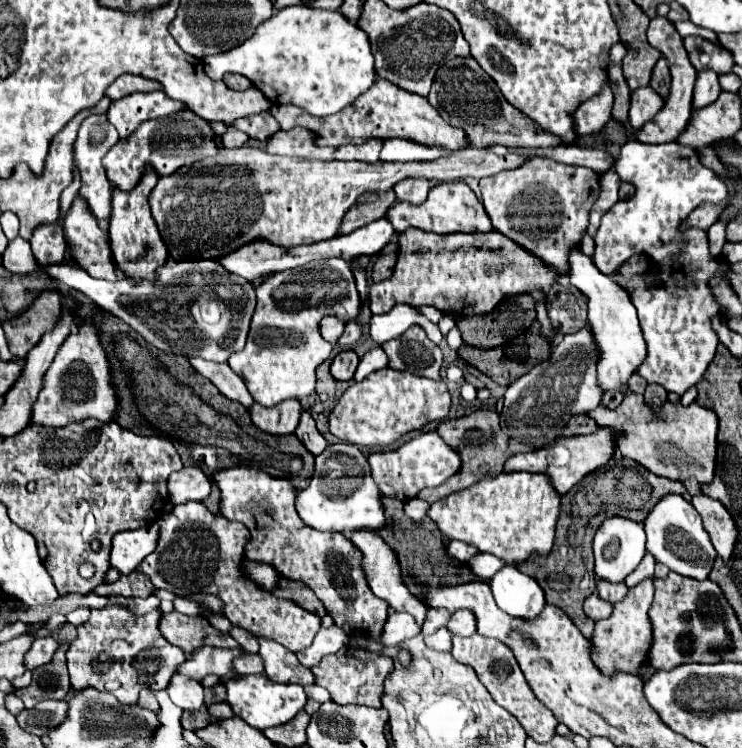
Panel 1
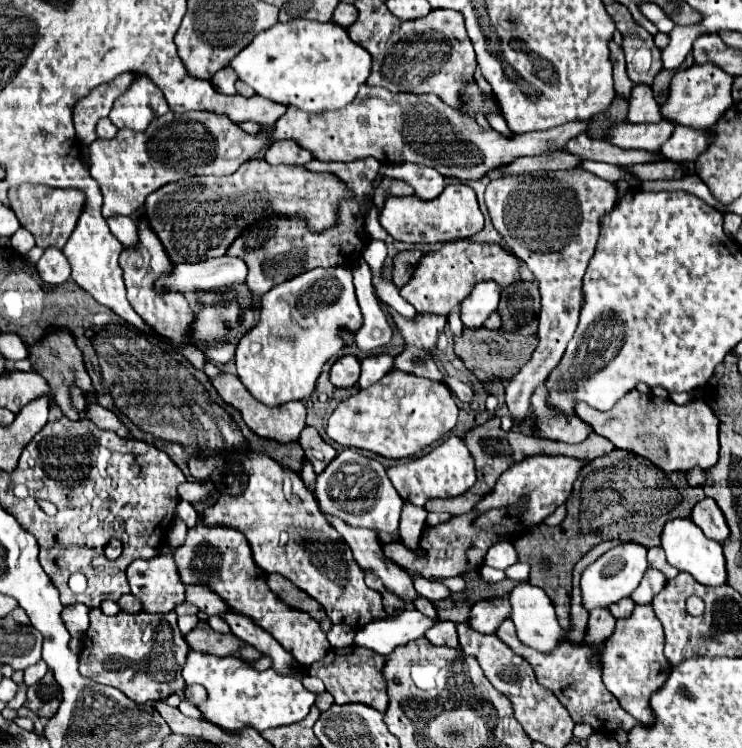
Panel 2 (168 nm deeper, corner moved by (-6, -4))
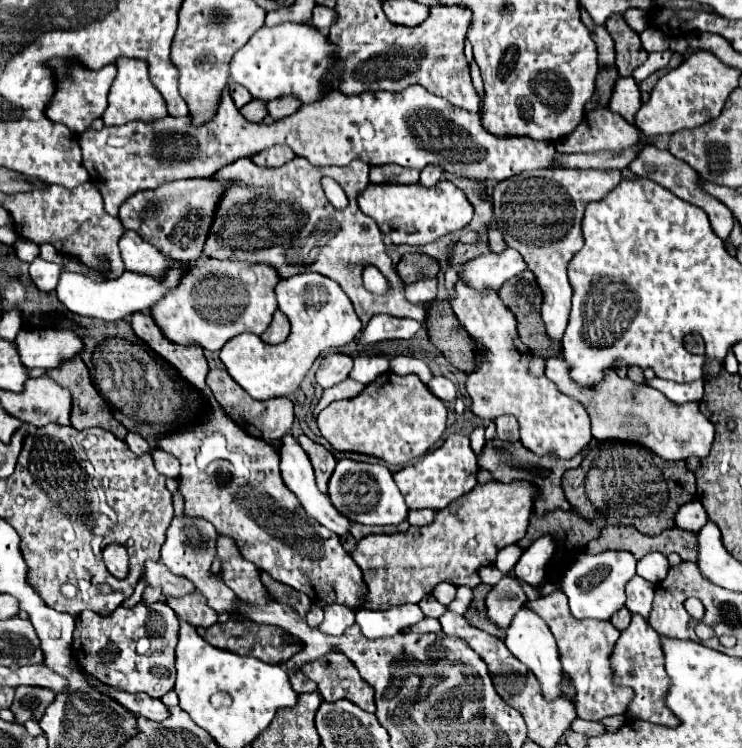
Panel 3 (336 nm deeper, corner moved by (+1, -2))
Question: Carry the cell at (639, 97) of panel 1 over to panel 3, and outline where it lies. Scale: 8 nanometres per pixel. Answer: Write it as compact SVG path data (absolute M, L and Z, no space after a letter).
M618 77L612 89L612 97L608 107L622 115L628 123L634 123L634 115L640 109L640 91L632 77Z

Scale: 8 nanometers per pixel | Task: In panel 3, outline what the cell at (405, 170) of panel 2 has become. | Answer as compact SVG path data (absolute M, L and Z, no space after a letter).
M426 165L426 167L422 169L422 175L420 175L420 185L432 187L432 185L436 185L440 179L442 179L442 169L436 167L436 165Z

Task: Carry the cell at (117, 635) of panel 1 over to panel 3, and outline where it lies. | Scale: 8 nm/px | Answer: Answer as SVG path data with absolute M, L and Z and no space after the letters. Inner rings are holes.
M158 601L154 605L138 603L134 607L118 607L112 615L102 617L92 611L84 611L76 619L78 629L78 659L80 667L98 677L108 685L116 685L128 693L144 691L154 699L160 699L174 687L174 647L178 643L178 629L180 621L176 621L176 613L164 603ZM156 635L156 637L152 637ZM140 637L148 637L150 653L136 655L134 647Z

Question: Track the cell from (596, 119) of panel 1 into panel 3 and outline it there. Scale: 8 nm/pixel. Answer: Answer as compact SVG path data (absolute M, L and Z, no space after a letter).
M412 85L400 93L390 91L368 91L360 95L342 95L340 91L330 91L328 97L324 95L320 101L302 105L296 113L276 121L274 125L256 125L246 121L240 111L236 109L228 89L224 89L222 103L218 113L204 129L196 129L188 125L188 117L164 117L160 121L144 123L132 121L120 127L104 127L100 131L86 129L80 133L80 149L84 155L84 167L90 173L90 181L96 183L104 197L104 209L116 217L120 203L144 189L156 189L162 183L176 181L176 179L194 179L194 177L210 177L218 169L228 163L234 163L242 157L252 157L254 153L274 147L274 145L288 145L296 155L306 157L312 165L348 165L354 159L360 159L368 165L384 165L384 163L398 163L402 167L424 169L426 165L440 165L444 171L454 173L458 177L468 177L470 181L490 181L500 183L512 175L532 169L554 169L554 155L552 143L542 141L528 141L528 137L492 137L480 125L478 113L468 113L460 107L450 105L442 97L426 91L420 85Z

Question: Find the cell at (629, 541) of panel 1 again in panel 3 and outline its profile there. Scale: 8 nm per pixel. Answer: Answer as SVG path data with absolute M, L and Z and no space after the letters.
M606 551L606 553L598 553L598 555L590 555L590 553L574 555L568 569L562 573L560 581L556 585L547 581L539 591L535 591L520 579L518 579L518 582L522 585L529 601L554 591L562 591L568 597L570 611L572 611L574 617L578 617L578 619L592 617L592 619L600 619L600 621L610 621L610 617L624 607L624 601L626 601L624 585L634 575L636 575L636 559L630 553L626 553L626 551Z

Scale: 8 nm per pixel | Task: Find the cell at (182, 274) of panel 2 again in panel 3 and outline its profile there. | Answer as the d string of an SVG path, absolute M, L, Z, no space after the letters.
M178 263L168 271L168 277L164 281L156 281L152 277L144 277L144 275L128 273L128 271L124 271L124 275L118 279L94 281L86 275L72 273L72 271L62 267L62 275L60 275L55 291L60 303L68 311L78 313L78 315L86 315L86 317L98 317L98 319L114 323L120 319L128 319L136 311L150 309L152 301L158 301L168 291L168 285L176 285L176 281L180 279L180 273L184 273L184 267Z

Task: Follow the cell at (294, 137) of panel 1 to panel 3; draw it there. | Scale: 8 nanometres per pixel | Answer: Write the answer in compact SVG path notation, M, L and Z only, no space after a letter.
M274 145L270 149L264 149L260 153L256 153L252 157L252 163L258 167L282 167L284 163L292 161L296 155L292 153L292 149L284 147L284 145Z

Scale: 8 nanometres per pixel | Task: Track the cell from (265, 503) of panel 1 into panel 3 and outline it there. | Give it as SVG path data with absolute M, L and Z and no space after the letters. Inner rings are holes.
M134 313L130 325L134 333L154 353L158 353L166 363L170 363L176 373L202 395L208 409L198 417L194 427L176 429L172 433L166 431L158 437L156 445L156 449L172 453L182 465L178 477L178 491L184 499L184 515L204 517L212 521L222 535L228 535L236 541L246 561L270 573L276 581L306 593L316 605L342 603L350 609L358 609L366 595L366 585L360 567L344 551L338 535L308 517L296 495L284 485L278 469L278 449L262 439L244 433L244 429L240 429L232 419L228 419L226 413L218 407L206 385L208 363L204 351L200 347L180 347L164 339L160 329L156 329L156 323L148 315ZM208 433L222 433L228 439L228 449L240 455L240 461L230 463L230 473L226 477L214 477L202 471L196 463L196 453Z

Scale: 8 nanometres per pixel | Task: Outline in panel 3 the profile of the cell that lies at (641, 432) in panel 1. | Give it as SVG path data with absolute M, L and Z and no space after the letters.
M546 357L544 375L552 379L564 395L580 401L590 419L592 419L592 435L598 441L604 439L620 439L638 443L666 461L680 461L688 459L690 455L706 457L710 453L714 441L714 425L700 413L698 403L672 403L664 393L650 389L646 385L634 383L630 377L618 377L618 373L610 371L604 375L600 385L594 387L580 387L570 377L570 367L564 357Z

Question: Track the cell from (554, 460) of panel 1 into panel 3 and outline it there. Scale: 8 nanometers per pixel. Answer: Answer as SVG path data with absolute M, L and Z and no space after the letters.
M478 483L470 493L440 509L432 525L410 527L394 535L366 535L350 553L362 569L362 579L368 589L362 607L384 611L394 605L420 603L442 581L454 587L478 587L482 583L478 571L486 565L494 565L502 547L526 535L528 517L534 509L534 493L536 489L524 483Z

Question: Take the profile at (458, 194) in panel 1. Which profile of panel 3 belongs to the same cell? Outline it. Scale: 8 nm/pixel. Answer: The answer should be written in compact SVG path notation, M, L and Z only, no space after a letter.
M442 179L434 187L422 187L420 183L414 185L398 185L398 183L384 183L384 185L368 185L358 195L358 207L362 213L372 217L380 231L392 239L394 245L426 245L436 241L442 235L454 233L464 229L474 211L464 193L450 181Z

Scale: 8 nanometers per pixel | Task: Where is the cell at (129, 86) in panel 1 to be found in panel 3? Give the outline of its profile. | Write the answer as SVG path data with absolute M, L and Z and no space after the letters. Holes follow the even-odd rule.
M50 59L48 65L54 69L54 77L56 77L56 93L50 99L50 103L46 105L44 113L50 121L54 123L62 123L68 129L72 129L74 133L82 133L84 129L88 129L92 125L94 119L102 117L104 109L106 109L106 95L108 89L116 77L116 67L114 63L92 71L82 67L80 63L68 63L62 59ZM70 69L70 71L68 71Z

